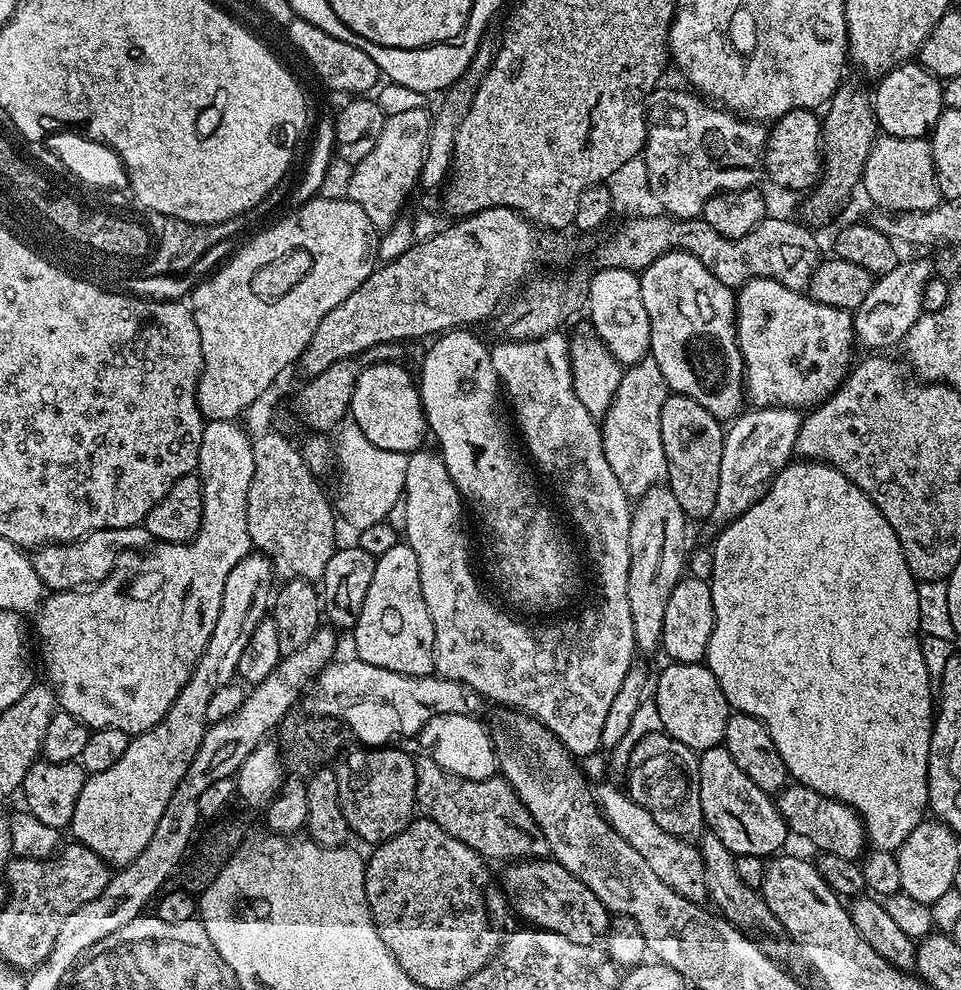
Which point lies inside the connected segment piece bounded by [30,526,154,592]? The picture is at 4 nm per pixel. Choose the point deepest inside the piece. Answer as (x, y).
(88, 561)

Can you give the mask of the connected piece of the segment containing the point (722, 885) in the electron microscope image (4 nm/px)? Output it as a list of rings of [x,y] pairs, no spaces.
[[[711,834],[704,835],[699,837],[698,847],[704,863],[710,900],[711,903],[717,904],[715,907],[718,909],[719,915],[745,934],[755,934],[757,937],[769,936],[772,940],[781,939],[784,936],[784,927],[780,925],[778,918],[774,918],[770,906],[766,906],[763,895],[757,889],[746,886],[742,882],[742,878],[738,878],[736,853],[730,851],[718,837]]]

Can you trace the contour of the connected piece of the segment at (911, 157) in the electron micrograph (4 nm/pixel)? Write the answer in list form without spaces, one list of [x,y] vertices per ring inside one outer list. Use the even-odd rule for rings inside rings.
[[[877,135],[870,156],[866,158],[862,192],[877,205],[890,212],[928,212],[942,202],[938,178],[934,170],[932,145],[924,138],[894,138]]]

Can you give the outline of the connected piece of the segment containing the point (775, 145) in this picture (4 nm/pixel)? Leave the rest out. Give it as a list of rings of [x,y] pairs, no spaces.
[[[799,108],[790,110],[781,120],[771,125],[768,140],[764,144],[763,171],[780,188],[789,188],[792,192],[803,193],[815,188],[822,171],[822,145],[820,143],[821,117],[813,109]]]

